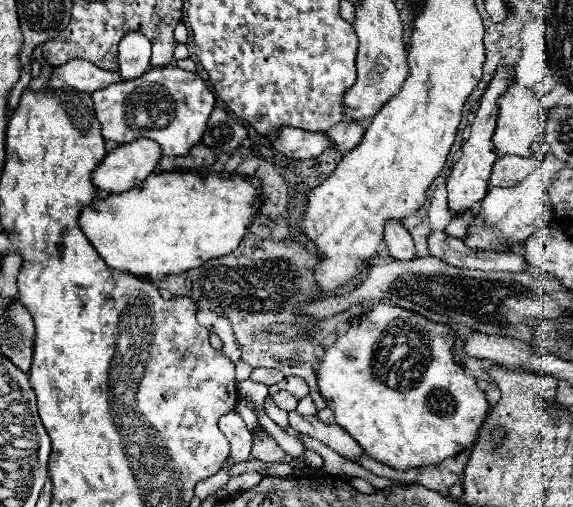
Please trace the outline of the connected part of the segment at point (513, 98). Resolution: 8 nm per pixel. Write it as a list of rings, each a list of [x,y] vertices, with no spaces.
[[[513,79],[507,87],[507,91],[499,97],[499,117],[497,117],[497,131],[493,137],[495,149],[501,155],[521,155],[529,157],[531,143],[537,139],[537,133],[541,129],[541,113],[539,113],[539,101],[533,89],[523,87],[517,79]]]

